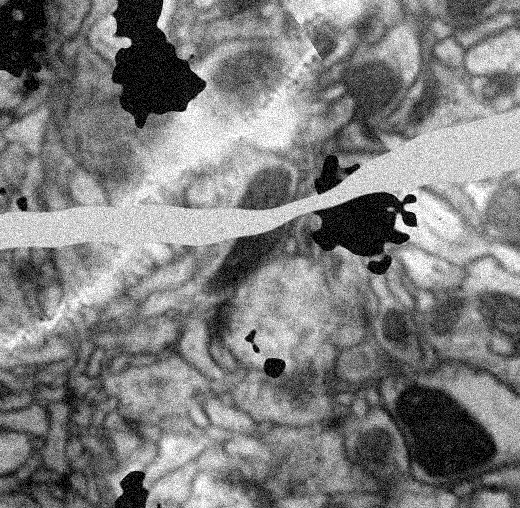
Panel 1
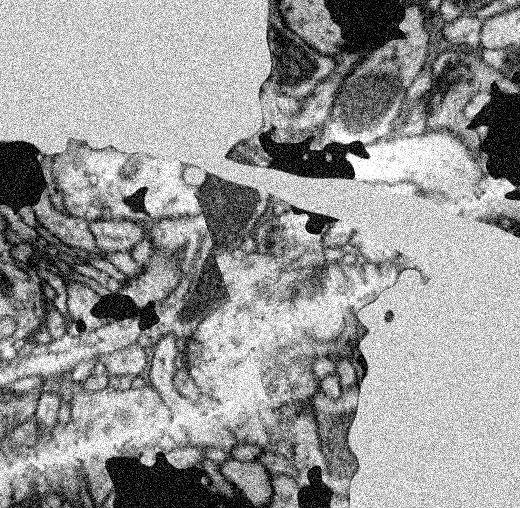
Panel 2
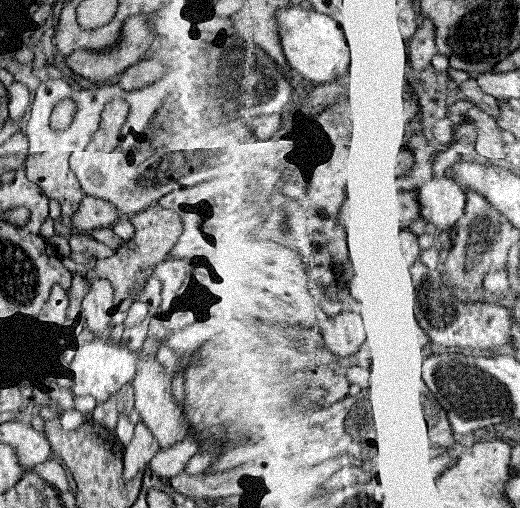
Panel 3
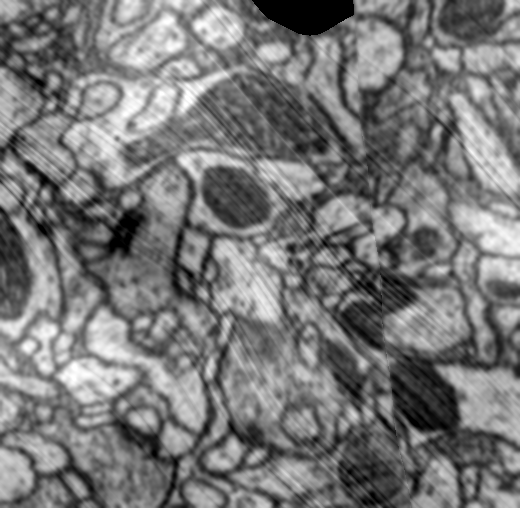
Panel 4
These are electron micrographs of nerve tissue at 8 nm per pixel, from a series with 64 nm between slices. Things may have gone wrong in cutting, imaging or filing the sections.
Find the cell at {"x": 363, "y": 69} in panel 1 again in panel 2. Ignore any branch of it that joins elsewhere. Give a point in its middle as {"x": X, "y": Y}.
{"x": 369, "y": 102}

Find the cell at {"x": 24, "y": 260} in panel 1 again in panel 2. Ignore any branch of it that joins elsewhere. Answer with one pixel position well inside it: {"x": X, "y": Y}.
{"x": 21, "y": 254}

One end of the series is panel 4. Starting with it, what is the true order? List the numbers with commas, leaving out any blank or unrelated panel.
4, 3, 2, 1

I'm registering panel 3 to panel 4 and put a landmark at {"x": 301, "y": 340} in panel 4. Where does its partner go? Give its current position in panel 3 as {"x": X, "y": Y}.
{"x": 332, "y": 329}

